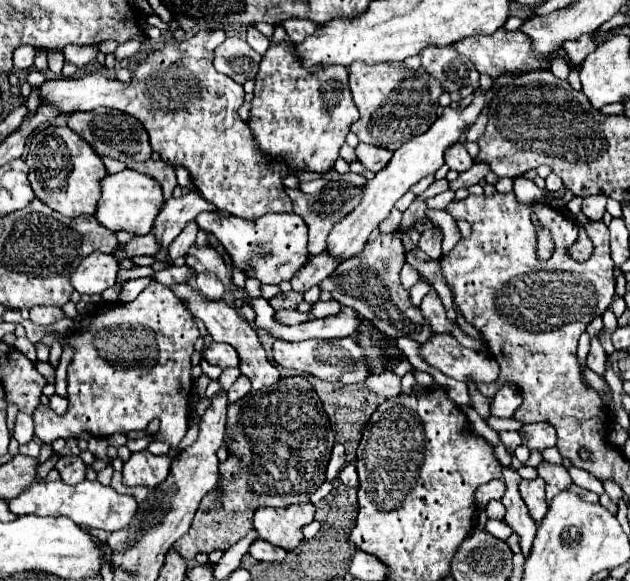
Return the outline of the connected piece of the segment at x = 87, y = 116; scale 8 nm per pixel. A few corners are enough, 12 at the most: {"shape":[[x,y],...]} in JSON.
{"shape":[[74,112],[68,126],[98,156],[142,162],[152,154],[136,118]]}

